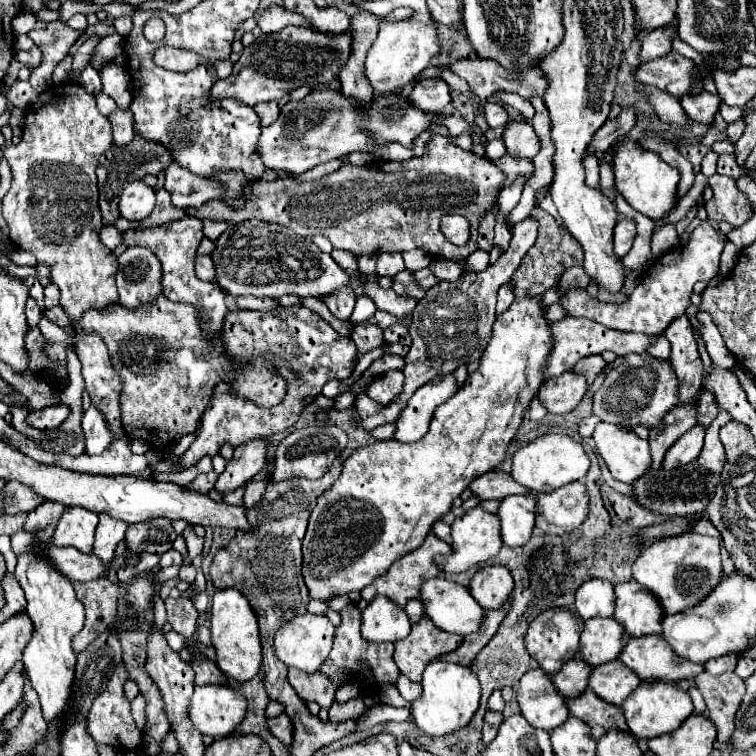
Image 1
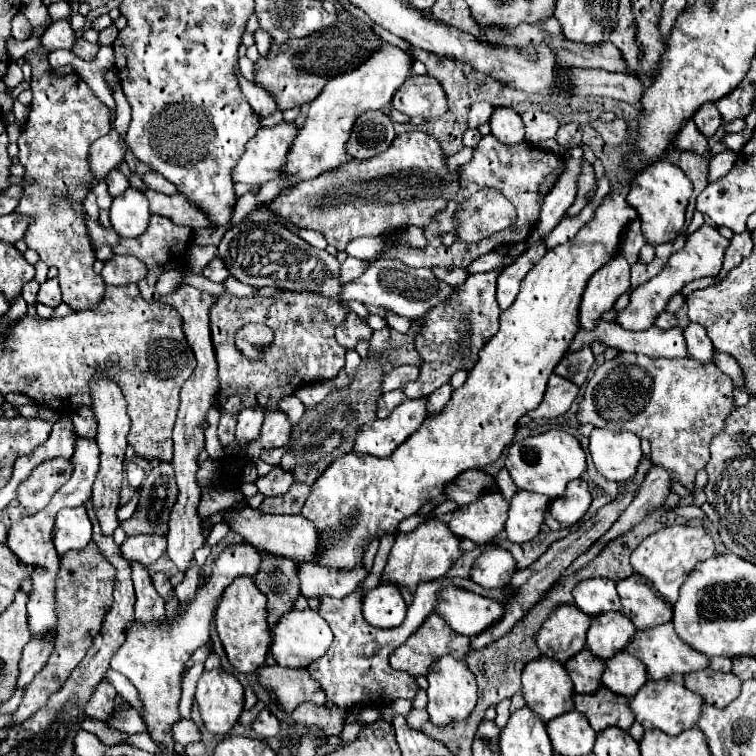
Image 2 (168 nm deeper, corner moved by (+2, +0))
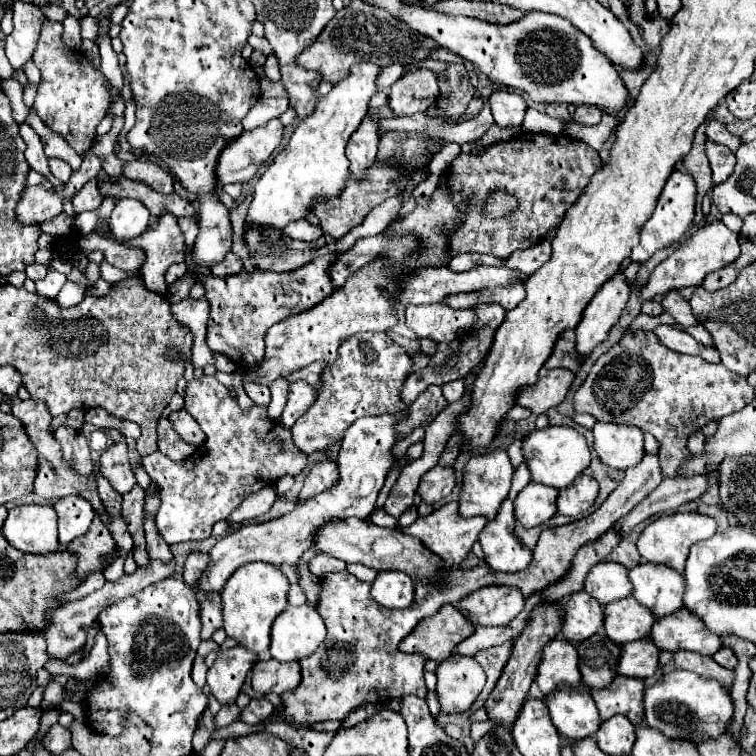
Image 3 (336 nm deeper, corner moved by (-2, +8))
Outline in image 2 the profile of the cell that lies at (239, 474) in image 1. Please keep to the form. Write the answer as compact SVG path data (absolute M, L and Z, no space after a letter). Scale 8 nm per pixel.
M265 409L265 423L261 429L261 437L251 441L247 451L243 453L243 459L249 459L249 463L257 463L259 453L269 447L285 447L291 439L291 427L293 423L289 421L287 413L283 409Z

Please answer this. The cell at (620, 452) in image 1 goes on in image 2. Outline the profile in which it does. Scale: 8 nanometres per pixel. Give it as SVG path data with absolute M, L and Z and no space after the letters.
M593 429L593 433L589 435L589 451L591 451L591 457L593 457L593 463L597 467L597 471L611 479L611 481L627 481L635 475L635 469L641 461L641 439L635 435L635 433L629 433L629 431L605 431L605 429Z

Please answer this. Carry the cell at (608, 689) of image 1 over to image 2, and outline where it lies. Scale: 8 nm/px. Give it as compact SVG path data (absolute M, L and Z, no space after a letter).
M621 651L605 661L601 679L603 685L613 693L633 697L647 683L647 669L641 661L637 661L637 657Z

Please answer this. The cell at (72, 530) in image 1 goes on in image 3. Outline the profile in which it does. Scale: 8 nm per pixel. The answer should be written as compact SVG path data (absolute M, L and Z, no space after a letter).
M63 497L53 505L59 515L59 543L67 545L69 541L87 533L91 521L95 519L93 507L83 497Z

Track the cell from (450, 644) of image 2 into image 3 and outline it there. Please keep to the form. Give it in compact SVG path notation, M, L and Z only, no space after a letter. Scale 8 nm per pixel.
M443 605L433 617L421 621L399 645L401 653L421 653L437 663L445 661L453 649L465 641L475 627L453 605Z

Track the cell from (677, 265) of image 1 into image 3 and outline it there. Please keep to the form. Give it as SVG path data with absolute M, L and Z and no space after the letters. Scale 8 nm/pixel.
M711 221L707 225L703 225L701 229L697 229L691 239L681 245L673 255L669 255L663 263L659 263L647 285L641 289L641 301L653 301L655 295L665 295L673 289L681 289L681 287L699 287L705 279L707 273L717 271L729 263L733 263L739 255L739 243L737 243L737 233L729 231L721 221Z

